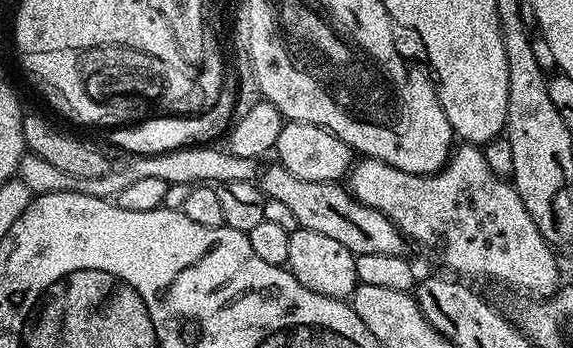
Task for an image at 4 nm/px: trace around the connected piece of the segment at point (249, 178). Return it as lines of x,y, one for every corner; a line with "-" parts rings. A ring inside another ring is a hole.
213,144
185,146
163,154
137,156
132,159
133,163
126,170
111,168
103,176
95,176
94,178
76,178
67,172
59,172
59,168
55,168
55,164
50,164
48,160
43,160
43,156
35,156
27,152
19,164
16,177
21,178
23,184
27,184
27,188
31,188
34,196
63,192
64,190
77,190
87,196
110,200
116,199
117,194
123,192
123,188
127,188
127,184
131,184
135,180
144,180
147,176
156,176
157,179
169,183
170,186
183,184
188,187
194,184
220,184
231,180
252,182
258,177
258,159
237,158
224,149
221,149
222,151
216,150
215,147
217,146

